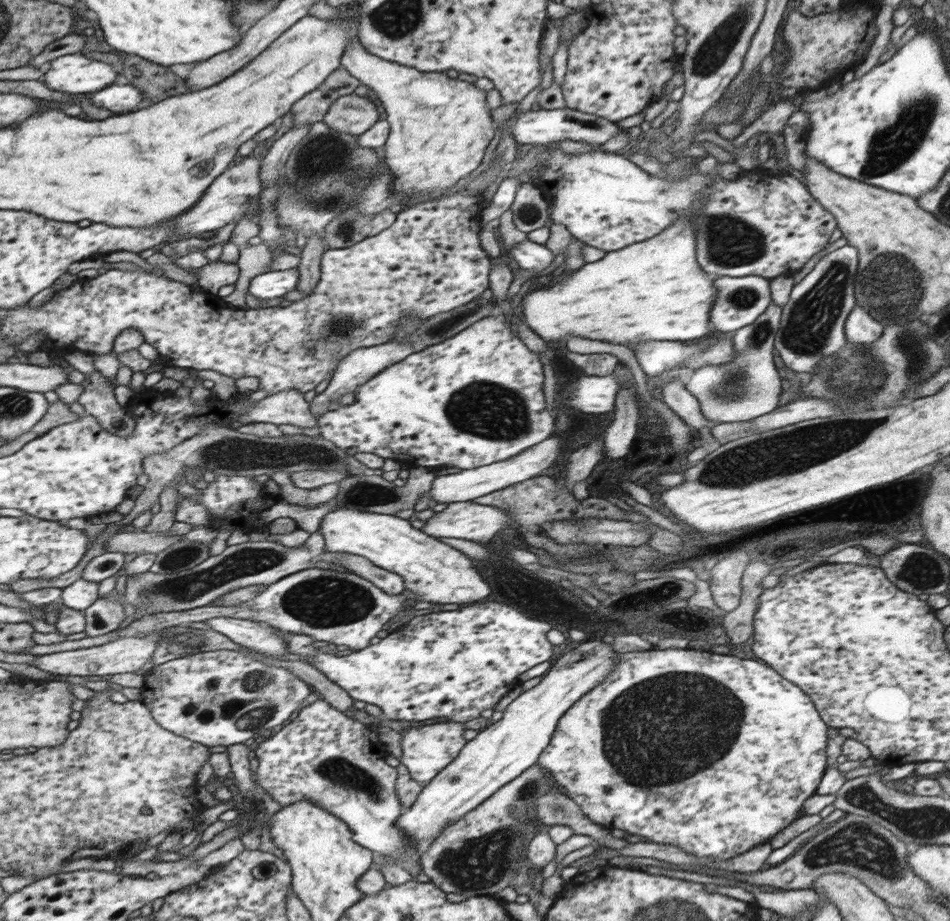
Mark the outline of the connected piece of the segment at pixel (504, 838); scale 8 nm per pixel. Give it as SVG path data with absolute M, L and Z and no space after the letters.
M536 762L473 811L444 827L421 853L419 861L423 874L444 893L466 897L493 896L503 888L510 887L520 868L525 866L527 842L522 843L522 838L530 837L540 828L533 817L536 799L548 795L555 787L555 780L548 770Z

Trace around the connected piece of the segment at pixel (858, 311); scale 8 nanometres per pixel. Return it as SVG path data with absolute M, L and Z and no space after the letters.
M856 305L845 322L847 340L854 344L874 344L882 336L882 323L876 322L870 312Z

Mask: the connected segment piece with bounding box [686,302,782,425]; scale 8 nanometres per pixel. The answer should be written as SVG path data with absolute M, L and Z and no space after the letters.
M773 302L752 324L736 331L732 338L732 360L695 370L686 388L699 401L707 420L715 422L716 425L752 421L776 409L782 389L781 378L774 365L773 352L781 318L782 307Z

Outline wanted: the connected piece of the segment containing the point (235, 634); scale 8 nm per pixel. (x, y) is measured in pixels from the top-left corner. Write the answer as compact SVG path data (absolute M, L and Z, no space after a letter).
M212 618L206 623L212 630L224 634L242 646L246 645L268 656L286 656L288 645L274 627L267 624L239 618Z

